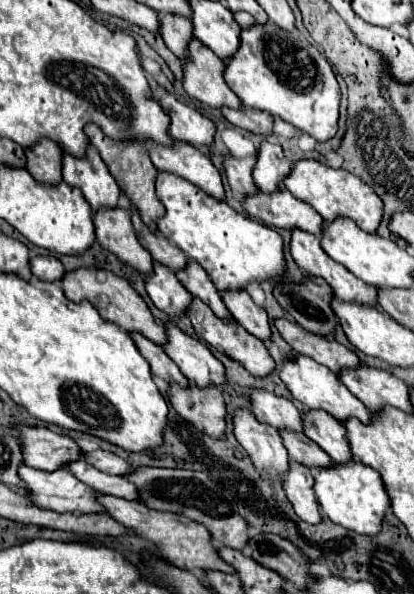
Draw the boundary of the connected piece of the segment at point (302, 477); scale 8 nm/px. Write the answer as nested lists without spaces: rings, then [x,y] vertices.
[[[291,462],[289,476],[285,476],[285,484],[283,484],[285,494],[295,508],[295,514],[301,520],[309,524],[321,524],[323,518],[321,518],[321,510],[319,510],[319,502],[317,502],[313,484],[315,480],[313,480],[311,470],[297,462]]]

